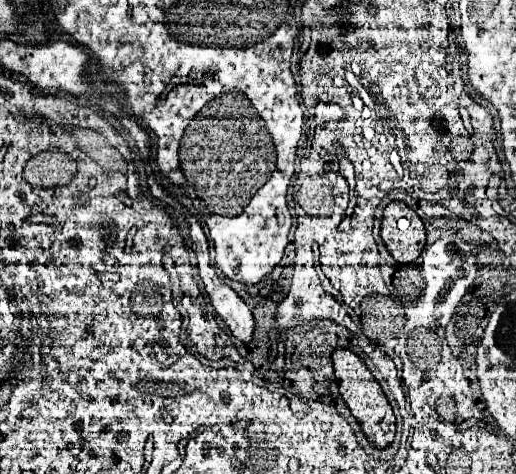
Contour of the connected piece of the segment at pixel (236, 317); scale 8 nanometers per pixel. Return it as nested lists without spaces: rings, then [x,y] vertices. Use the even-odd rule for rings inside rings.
[[[209,265],[207,269],[199,269],[199,275],[211,297],[211,305],[215,307],[217,315],[229,325],[229,329],[239,341],[249,343],[253,337],[253,325],[255,325],[249,307],[231,287],[227,287],[227,283],[223,283],[217,277],[217,273]]]

